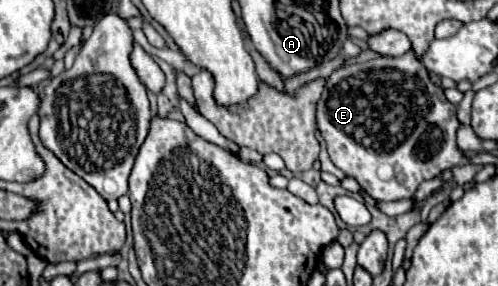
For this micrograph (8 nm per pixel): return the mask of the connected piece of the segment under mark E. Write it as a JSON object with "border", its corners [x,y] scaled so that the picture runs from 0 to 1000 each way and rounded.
{"border":[[[829,178],[805,192],[805,199],[761,199],[761,206],[749,206],[749,213],[733,213],[733,220],[709,220],[709,227],[697,227],[693,241],[681,241],[673,248],[657,290],[653,290],[653,311],[649,311],[649,332],[637,360],[637,444],[657,500],[657,528],[661,528],[661,549],[665,563],[697,612],[697,619],[709,619],[721,633],[721,647],[757,703],[805,703],[805,696],[825,696],[837,668],[837,654],[849,640],[849,633],[861,633],[861,626],[873,626],[882,619],[894,591],[910,591],[910,584],[926,584],[926,577],[942,577],[942,549],[930,542],[930,528],[918,514],[918,451],[922,451],[922,423],[918,423],[918,402],[914,402],[914,367],[898,353],[894,325],[886,304],[869,297],[865,276],[861,276],[861,248],[853,241],[853,227],[845,213],[833,206]]]}

